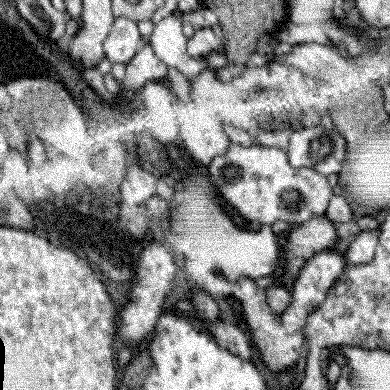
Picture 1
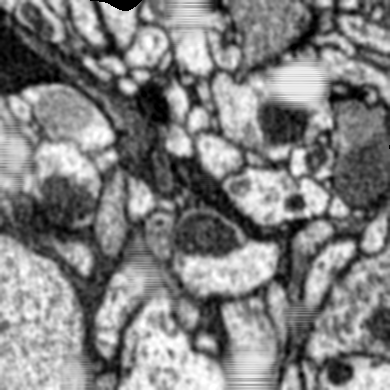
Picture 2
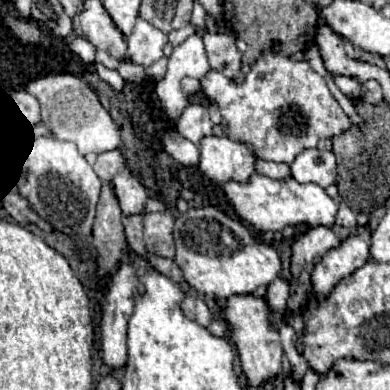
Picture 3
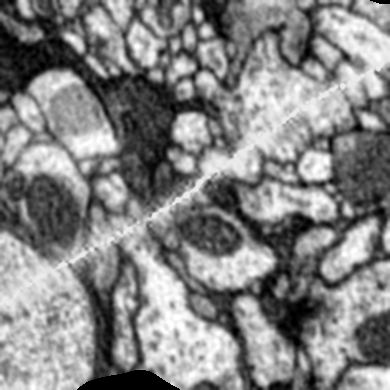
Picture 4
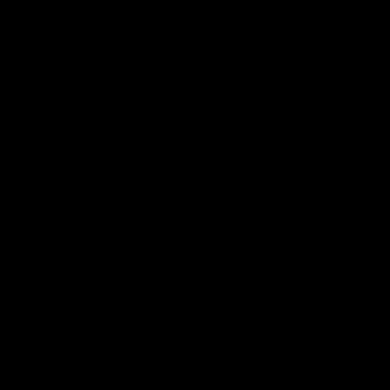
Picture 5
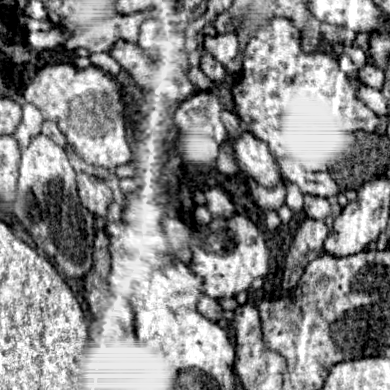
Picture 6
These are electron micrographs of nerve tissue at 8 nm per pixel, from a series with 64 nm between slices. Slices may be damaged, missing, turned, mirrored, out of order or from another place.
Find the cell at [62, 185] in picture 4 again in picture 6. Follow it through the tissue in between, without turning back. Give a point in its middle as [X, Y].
[48, 203]

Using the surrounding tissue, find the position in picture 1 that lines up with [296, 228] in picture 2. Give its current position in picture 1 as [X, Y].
[289, 227]

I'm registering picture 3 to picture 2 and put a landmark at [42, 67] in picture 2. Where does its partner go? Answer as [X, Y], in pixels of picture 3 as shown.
[51, 63]

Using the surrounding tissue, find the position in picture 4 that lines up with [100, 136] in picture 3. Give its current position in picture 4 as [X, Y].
[94, 142]

